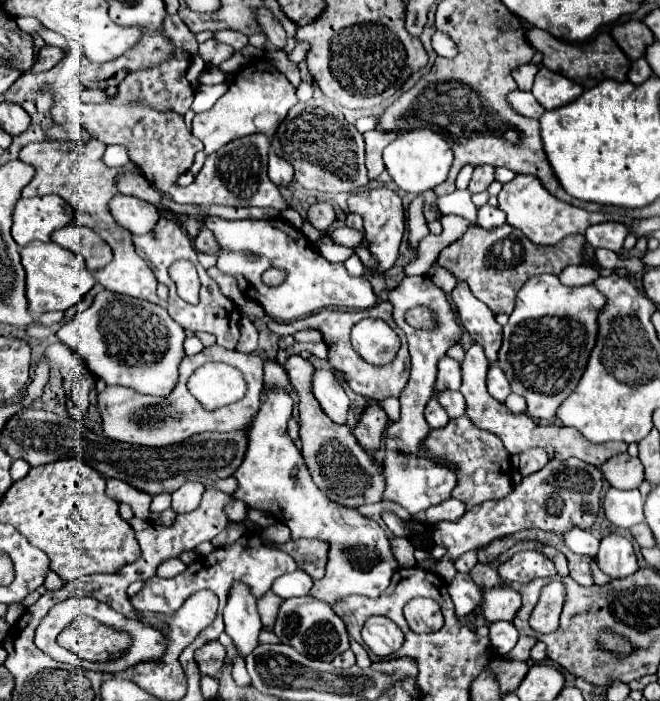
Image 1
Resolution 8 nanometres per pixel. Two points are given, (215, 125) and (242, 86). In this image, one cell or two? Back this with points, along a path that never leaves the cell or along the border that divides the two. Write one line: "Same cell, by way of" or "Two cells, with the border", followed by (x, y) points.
Same cell, by way of (236, 104)

